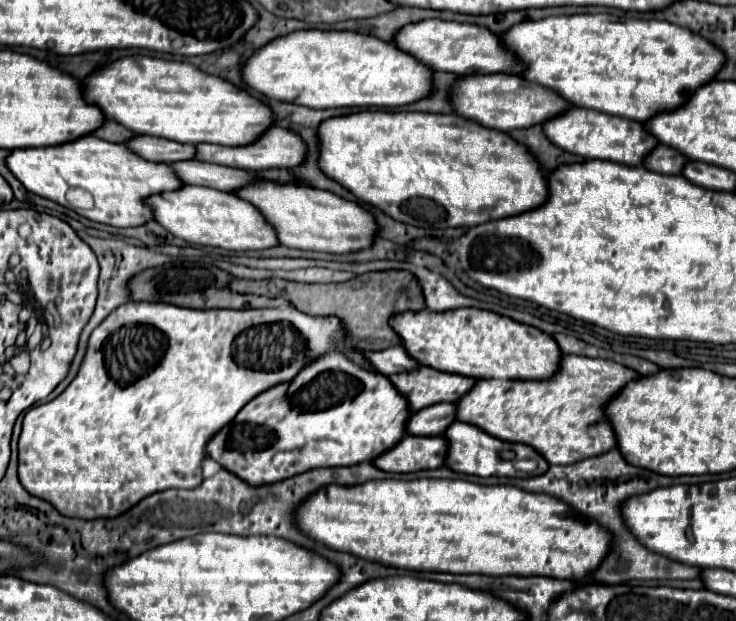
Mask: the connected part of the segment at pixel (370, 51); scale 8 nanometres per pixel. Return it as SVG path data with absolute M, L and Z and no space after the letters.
M305 29L259 47L241 67L241 79L267 99L311 109L329 107L399 107L431 91L431 71L393 43L353 31Z

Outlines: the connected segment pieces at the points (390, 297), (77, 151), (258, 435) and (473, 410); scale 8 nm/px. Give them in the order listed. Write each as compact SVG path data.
M371 271L353 277L351 281L329 285L309 285L285 279L267 279L267 281L233 279L231 289L237 293L285 297L291 301L291 305L309 315L337 315L349 329L353 347L361 347L363 351L381 351L393 345L401 345L403 341L391 327L391 319L403 311L425 309L425 297L421 285L417 277L409 271Z
M83 135L73 141L41 149L15 149L7 155L5 165L29 193L51 199L65 207L69 207L65 193L71 187L81 187L89 191L95 203L93 209L77 209L77 213L91 221L107 223L113 227L137 227L145 221L151 221L149 207L145 207L141 199L145 199L145 195L153 195L155 191L169 191L181 185L167 163L145 161L125 151L125 147L117 143L109 143L93 135Z
M333 353L305 367L291 383L281 383L257 395L257 399L251 399L231 425L209 441L207 455L221 461L227 471L241 475L247 483L275 483L277 479L287 479L309 467L347 467L375 461L405 437L409 417L409 401L395 389L389 377L361 371L361 367L349 363L345 355Z
M563 355L563 361L561 361L561 369L557 371L557 375L549 381L503 381L503 379L479 379L477 385L457 401L457 419L459 421L465 421L465 423L471 423L471 425L477 425L481 427L483 431L487 431L489 435L495 435L497 439L503 439L503 441L511 441L511 443L527 443L531 445L533 449L537 449L551 465L569 465L569 463L577 463L581 459L589 459L589 457L597 457L597 455L603 455L611 449L617 447L617 435L615 435L615 429L611 425L611 421L607 419L607 405L609 401L631 381L637 381L641 379L641 375L629 367L623 367L621 363L615 363L615 361L609 361L609 359L593 359L593 357L583 357L583 355Z

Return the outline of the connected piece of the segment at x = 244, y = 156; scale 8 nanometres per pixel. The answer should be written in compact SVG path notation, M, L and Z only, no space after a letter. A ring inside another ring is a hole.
M269 127L257 141L249 145L215 145L215 143L197 143L195 147L195 159L209 161L217 165L227 165L235 169L247 169L247 171L261 171L261 169L275 169L275 167L295 167L301 163L305 155L305 143L291 131L281 127Z

